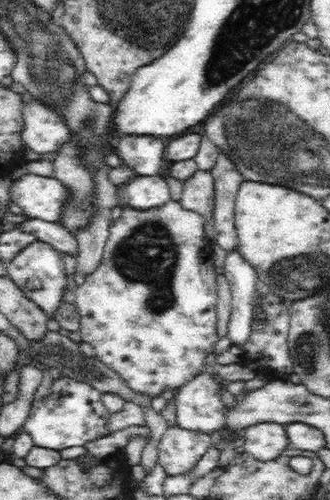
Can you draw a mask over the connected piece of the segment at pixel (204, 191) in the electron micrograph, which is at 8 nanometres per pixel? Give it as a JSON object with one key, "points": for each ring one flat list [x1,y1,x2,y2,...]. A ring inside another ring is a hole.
{"points":[[198,170,183,181,181,205,185,210,198,212,204,219,207,237,214,234,214,178,210,171]]}

